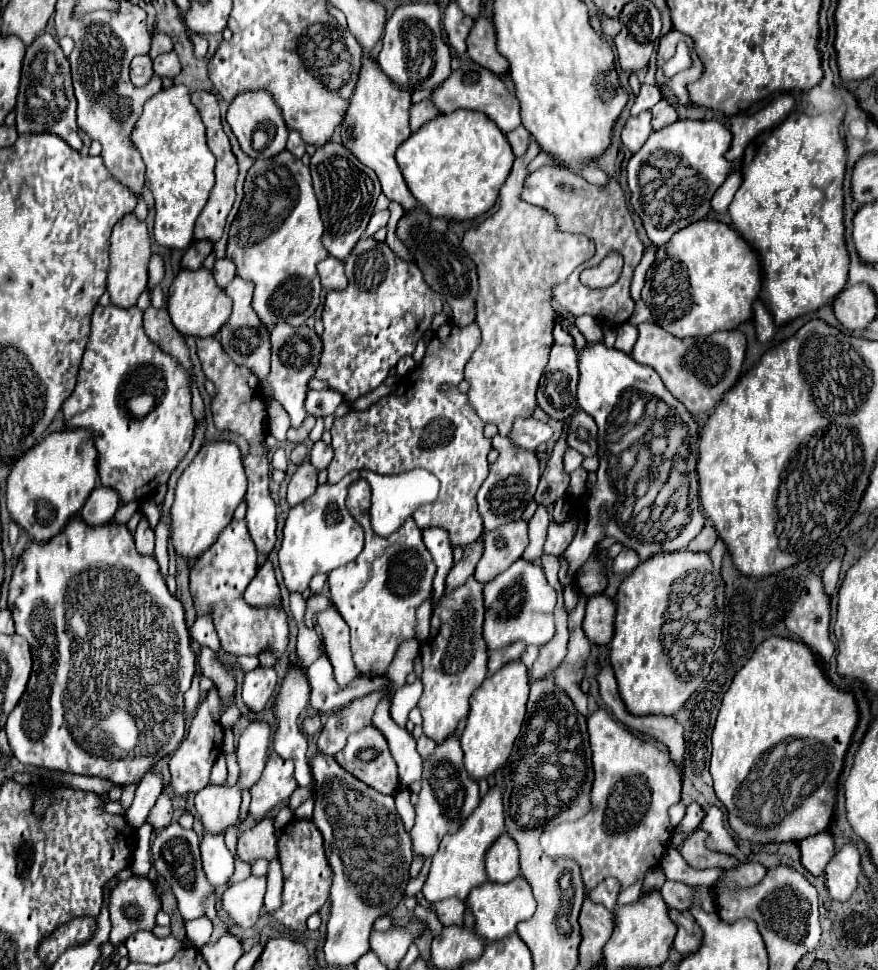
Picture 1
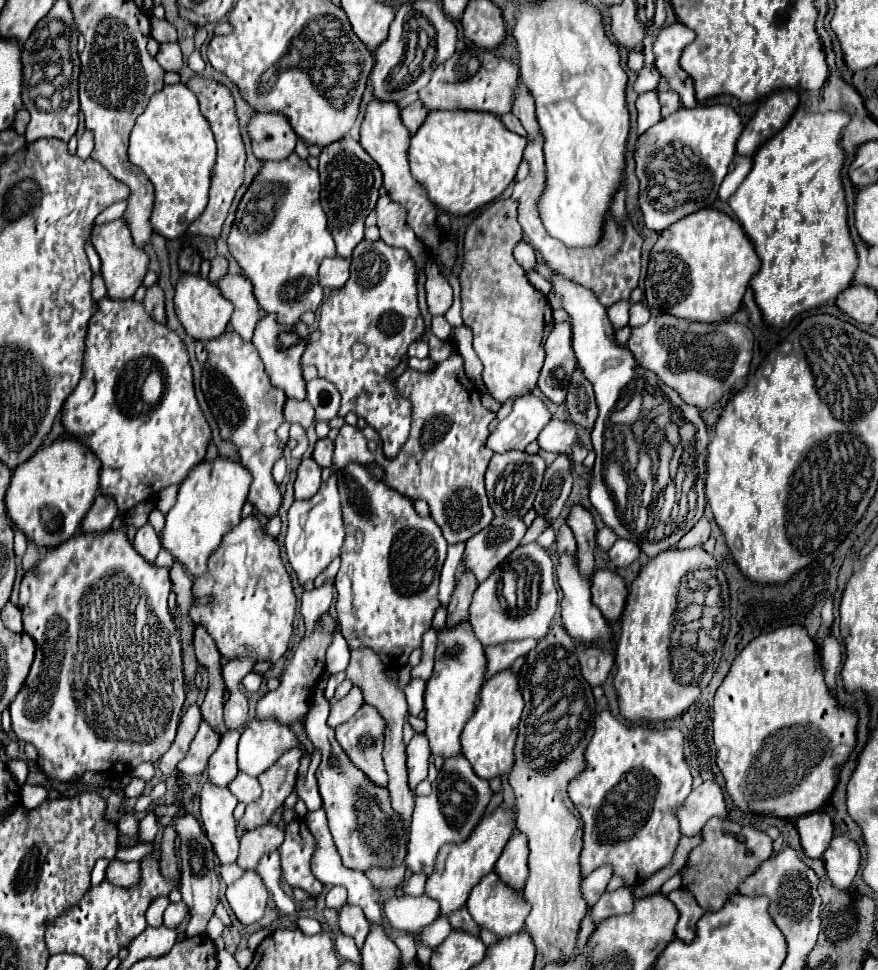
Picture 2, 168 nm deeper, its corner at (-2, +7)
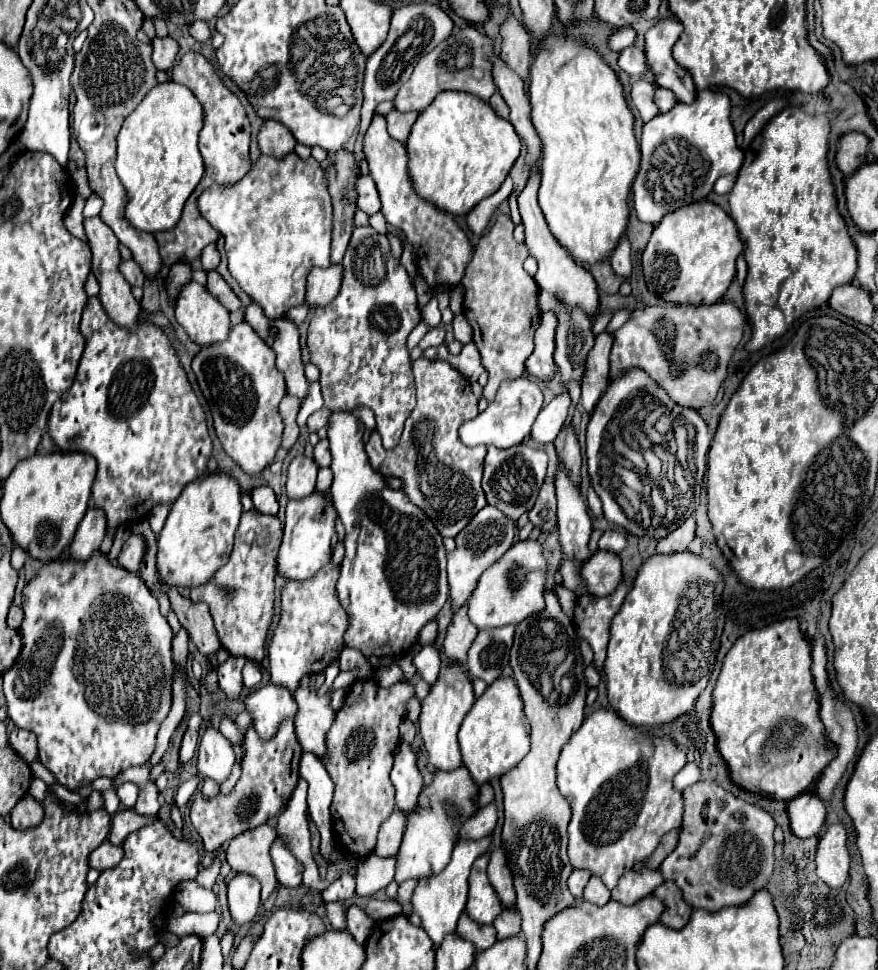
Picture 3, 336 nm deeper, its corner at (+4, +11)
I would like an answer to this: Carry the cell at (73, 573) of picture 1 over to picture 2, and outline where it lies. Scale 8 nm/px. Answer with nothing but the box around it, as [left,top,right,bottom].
[10,529,186,783]

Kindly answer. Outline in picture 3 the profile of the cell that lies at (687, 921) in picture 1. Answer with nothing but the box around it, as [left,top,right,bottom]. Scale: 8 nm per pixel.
[654,881,692,929]

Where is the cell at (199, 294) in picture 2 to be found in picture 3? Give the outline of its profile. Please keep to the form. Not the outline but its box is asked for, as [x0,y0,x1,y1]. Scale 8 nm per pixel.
[176,281,230,347]

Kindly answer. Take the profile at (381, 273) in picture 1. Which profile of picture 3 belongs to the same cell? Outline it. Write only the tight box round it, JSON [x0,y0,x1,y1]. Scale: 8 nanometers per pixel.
[308,227,422,449]

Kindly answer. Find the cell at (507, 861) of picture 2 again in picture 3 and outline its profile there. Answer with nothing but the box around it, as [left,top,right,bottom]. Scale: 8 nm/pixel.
[488,849,514,909]

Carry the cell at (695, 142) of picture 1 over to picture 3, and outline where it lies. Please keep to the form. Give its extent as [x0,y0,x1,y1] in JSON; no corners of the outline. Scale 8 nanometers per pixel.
[632,91,744,225]

